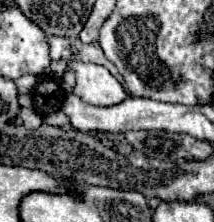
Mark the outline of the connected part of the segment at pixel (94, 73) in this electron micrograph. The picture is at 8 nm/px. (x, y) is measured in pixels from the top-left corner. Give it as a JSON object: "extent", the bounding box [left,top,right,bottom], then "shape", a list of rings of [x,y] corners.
{"extent":[45,60,127,106],"shape":[[[75,60],[53,62],[45,72],[53,72],[53,76],[61,78],[65,68],[75,70],[75,96],[93,106],[113,106],[123,102],[127,96],[123,84],[99,64],[85,64]]]}

